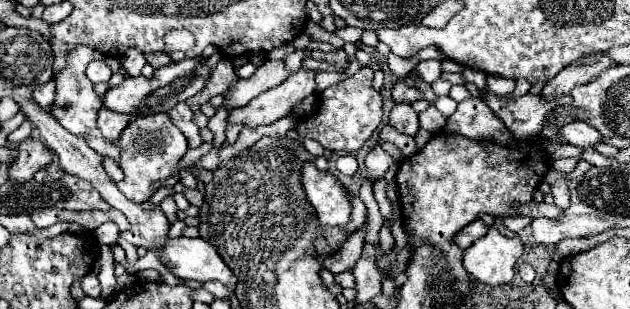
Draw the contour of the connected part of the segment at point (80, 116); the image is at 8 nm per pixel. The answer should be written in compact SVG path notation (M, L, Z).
M79 45L69 53L69 65L55 77L57 83L57 95L55 95L55 103L51 107L55 119L73 135L81 135L85 137L85 141L89 143L91 149L95 149L99 155L103 157L111 157L115 163L121 157L121 147L117 147L117 143L107 141L101 131L97 129L97 113L101 109L101 101L93 91L93 83L89 83L89 79L85 77L85 69L91 61L95 59L103 59L103 55L91 47Z

